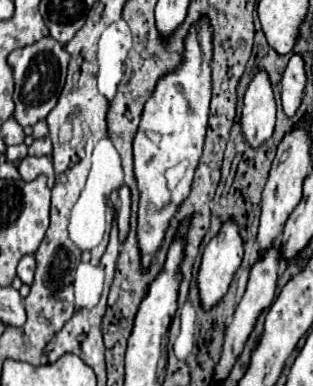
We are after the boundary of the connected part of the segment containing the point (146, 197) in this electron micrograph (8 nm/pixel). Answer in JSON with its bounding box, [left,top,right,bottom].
[134,19,212,269]

